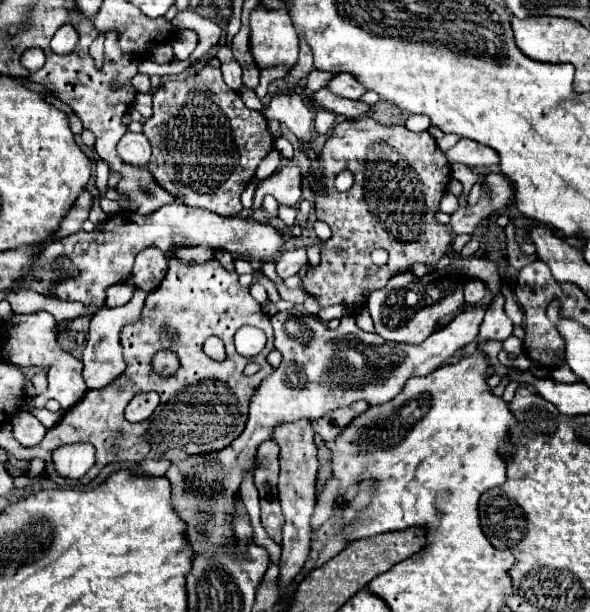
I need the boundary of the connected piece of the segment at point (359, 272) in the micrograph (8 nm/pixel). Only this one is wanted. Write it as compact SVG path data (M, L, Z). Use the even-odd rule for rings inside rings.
M367 116L359 120L345 120L331 130L319 160L325 170L327 194L315 196L315 214L317 220L329 224L333 236L321 244L321 262L307 272L307 278L303 278L303 290L317 298L321 308L343 304L349 314L355 316L367 304L369 294L373 290L381 290L389 278L401 272L411 272L411 268L419 262L429 266L429 274L435 272L439 258L445 256L453 244L449 226L435 220L439 200L447 192L447 184L451 180L451 164L429 132L415 134L405 126L381 126ZM343 170L349 170L355 180L347 192L339 192L335 188L335 178ZM375 248L383 248L389 254L387 264L377 266L371 262L371 252Z

